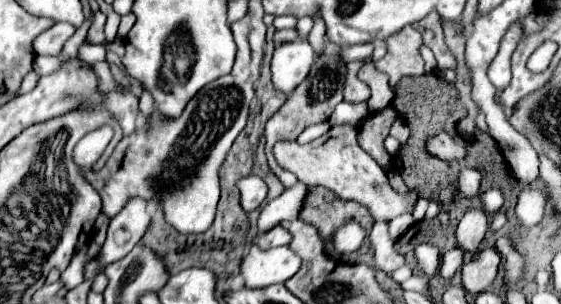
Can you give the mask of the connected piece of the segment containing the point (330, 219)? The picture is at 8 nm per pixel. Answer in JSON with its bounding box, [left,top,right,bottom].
[300,187,374,243]

